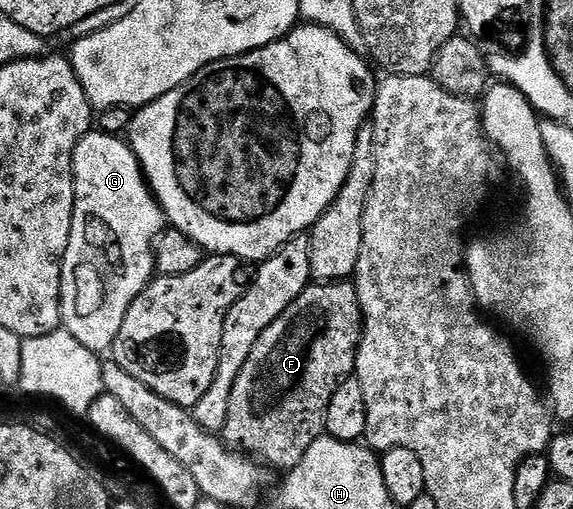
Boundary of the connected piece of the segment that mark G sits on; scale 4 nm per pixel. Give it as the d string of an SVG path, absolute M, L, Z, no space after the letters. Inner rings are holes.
M98 132L86 134L73 152L73 172L75 207L69 248L65 248L63 257L59 313L62 325L81 345L94 352L107 352L114 346L117 332L121 332L119 318L125 320L126 316L123 306L131 306L131 301L149 285L156 273L153 243L165 229L165 215L143 177L137 156L124 139L122 142L111 134ZM103 274L107 274L107 298L103 298Z

